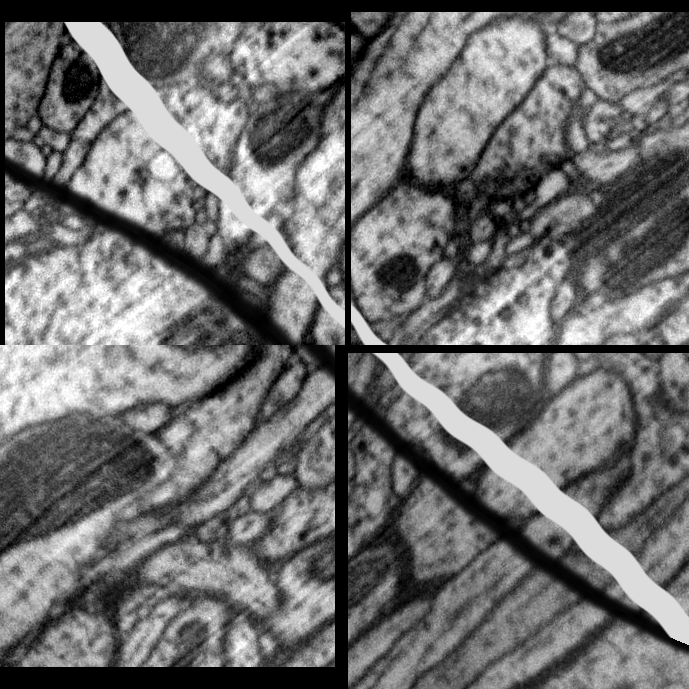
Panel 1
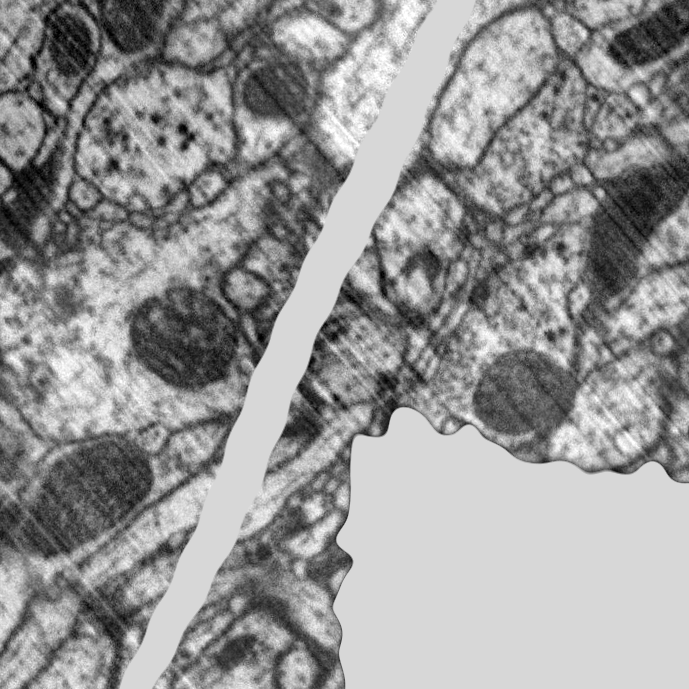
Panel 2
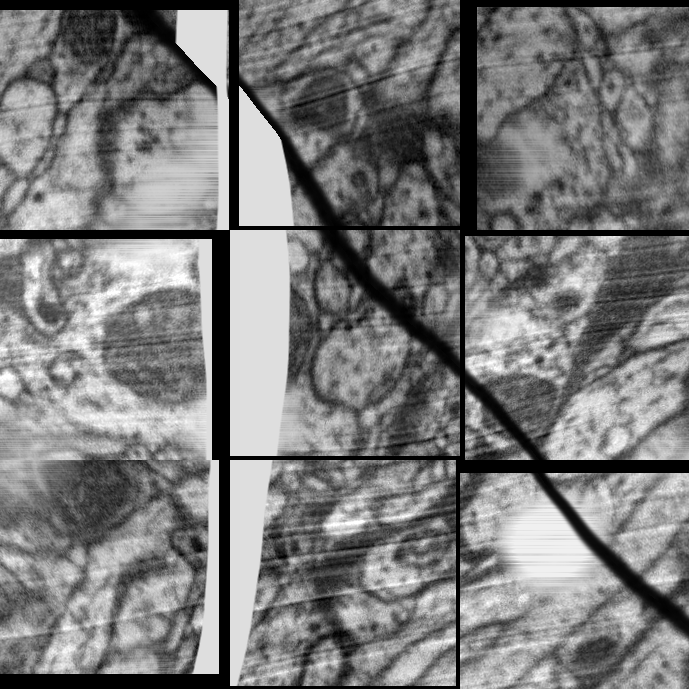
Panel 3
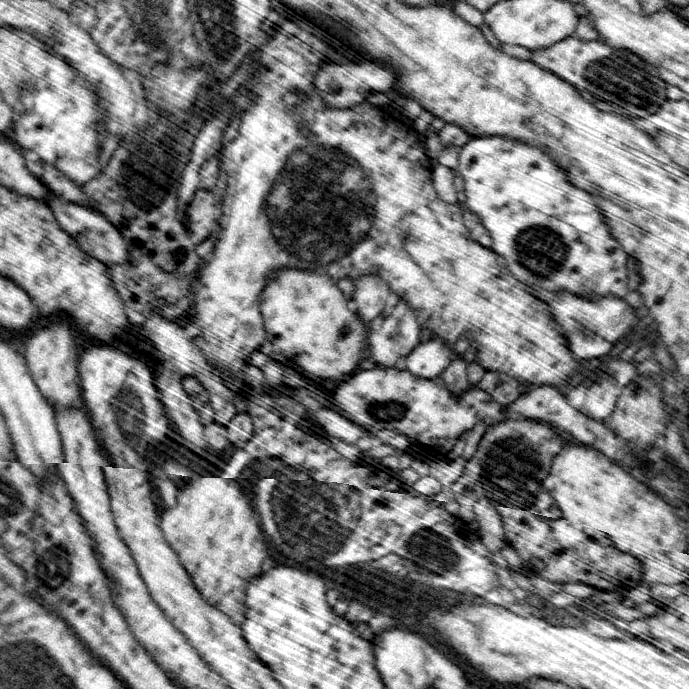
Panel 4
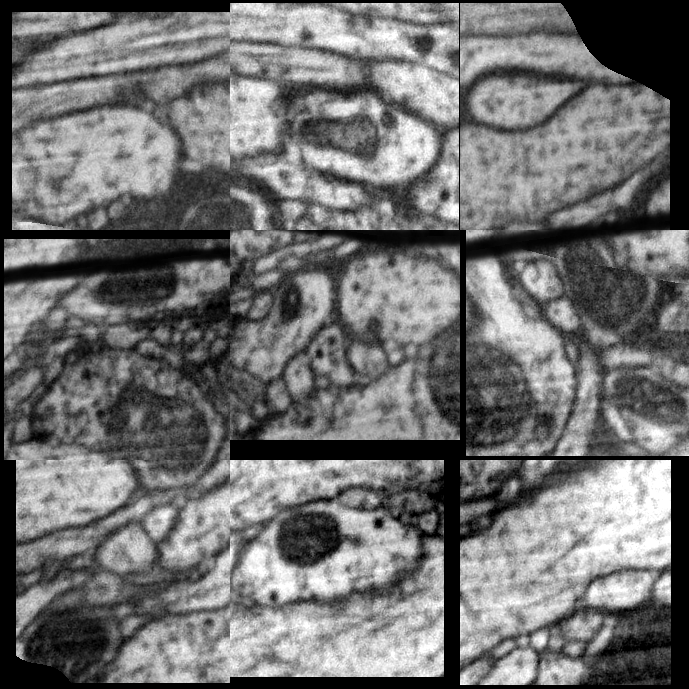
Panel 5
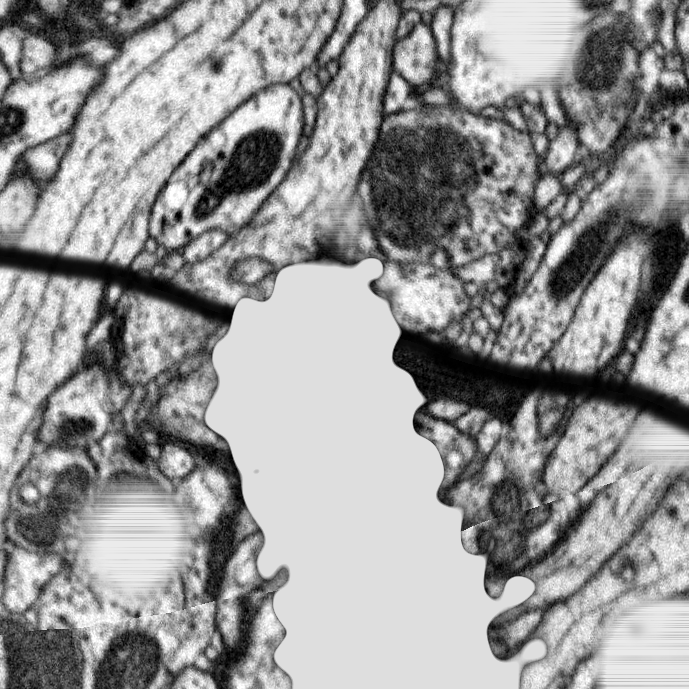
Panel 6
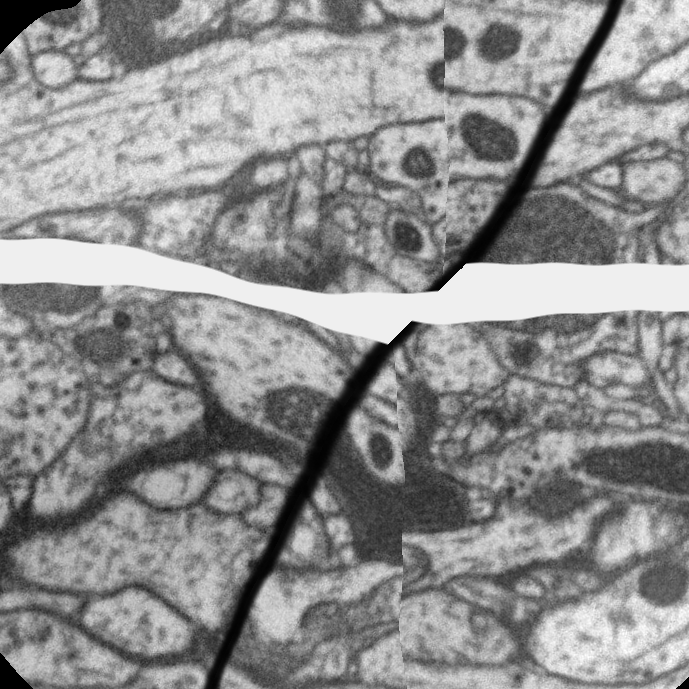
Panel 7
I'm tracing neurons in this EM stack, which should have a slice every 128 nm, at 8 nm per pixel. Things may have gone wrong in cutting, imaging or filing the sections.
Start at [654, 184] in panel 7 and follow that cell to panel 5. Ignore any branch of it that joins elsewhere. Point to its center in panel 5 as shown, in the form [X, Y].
[131, 545]

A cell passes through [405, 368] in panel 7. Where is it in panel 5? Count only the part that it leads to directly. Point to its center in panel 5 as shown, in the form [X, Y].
[329, 350]

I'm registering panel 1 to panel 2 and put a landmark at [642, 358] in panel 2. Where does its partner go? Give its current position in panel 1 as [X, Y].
[633, 362]

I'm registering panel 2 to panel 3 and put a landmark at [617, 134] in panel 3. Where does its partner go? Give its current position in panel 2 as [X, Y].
[603, 127]

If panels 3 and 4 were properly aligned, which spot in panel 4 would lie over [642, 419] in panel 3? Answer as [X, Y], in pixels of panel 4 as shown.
[281, 652]

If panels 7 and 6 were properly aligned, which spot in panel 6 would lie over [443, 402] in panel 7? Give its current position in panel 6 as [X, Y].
[458, 340]

